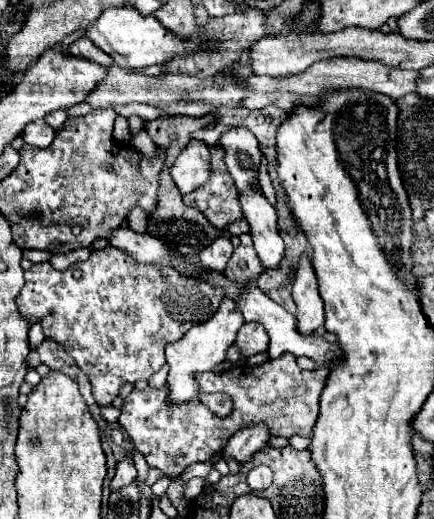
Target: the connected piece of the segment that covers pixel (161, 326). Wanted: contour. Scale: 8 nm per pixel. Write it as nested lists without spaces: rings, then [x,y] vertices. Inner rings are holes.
[[[107,246],[103,250],[95,250],[89,260],[69,266],[65,276],[63,272],[53,270],[49,262],[33,264],[25,272],[25,286],[17,296],[17,306],[21,308],[21,314],[31,320],[31,324],[41,320],[45,336],[59,342],[87,374],[97,404],[109,406],[125,384],[149,380],[155,372],[159,372],[165,364],[165,344],[179,340],[195,322],[209,320],[217,312],[221,300],[221,288],[213,288],[167,266],[137,264],[135,260],[129,260],[129,256],[125,256],[125,252],[119,248]],[[73,270],[81,270],[83,278],[75,280]]]

